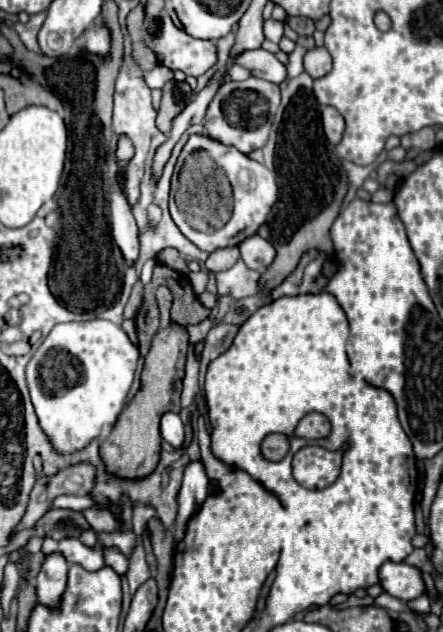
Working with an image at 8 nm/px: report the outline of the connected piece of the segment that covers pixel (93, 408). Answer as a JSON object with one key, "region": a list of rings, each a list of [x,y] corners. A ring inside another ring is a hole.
{"region":[[[106,319],[60,323],[48,333],[44,343],[36,349],[30,363],[26,365],[26,383],[38,415],[38,423],[56,453],[66,455],[82,451],[90,441],[104,437],[116,425],[122,409],[126,407],[138,355],[138,347],[128,339],[122,327]]]}

